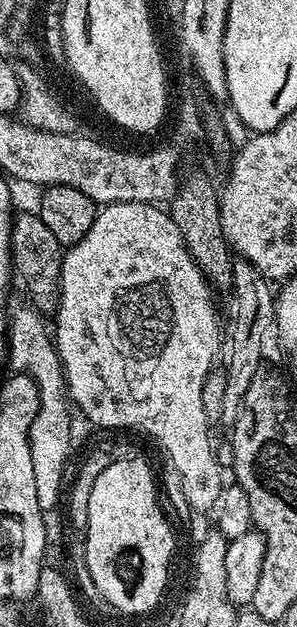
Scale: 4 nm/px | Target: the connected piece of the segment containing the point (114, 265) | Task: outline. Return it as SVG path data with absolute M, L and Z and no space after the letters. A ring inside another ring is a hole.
M116 201L113 205L104 206L98 212L96 219L91 223L91 227L87 231L87 235L83 235L83 239L79 239L79 243L75 243L74 245L68 246L64 250L63 256L61 258L61 284L59 286L59 292L57 295L57 307L55 310L55 318L57 317L57 333L55 329L55 344L56 351L59 359L61 360L62 371L66 373L69 377L70 384L73 385L73 393L74 397L77 397L81 405L84 406L86 413L89 413L90 417L93 417L93 420L104 422L105 425L146 425L148 424L152 430L150 434L150 438L153 441L157 439L164 439L165 443L162 446L162 450L164 455L169 456L168 460L171 462L171 465L181 465L181 469L176 473L176 476L180 476L185 473L185 488L180 490L180 496L185 499L186 506L194 514L197 513L205 513L209 508L212 510L214 506L220 502L221 494L223 490L223 482L221 483L221 473L223 473L223 466L217 462L217 455L215 452L214 442L211 440L209 442L209 435L211 435L211 428L207 425L207 420L204 419L203 413L203 385L204 380L207 379L210 372L215 369L215 363L213 360L217 357L217 352L222 352L223 343L221 347L221 317L217 314L217 309L213 306L213 301L209 298L209 289L211 289L210 282L206 280L205 275L202 273L199 266L196 265L195 259L192 258L191 254L188 253L187 247L184 245L183 235L180 234L178 227L173 222L170 214L166 212L164 208L158 207L156 204L150 203L148 201Z

